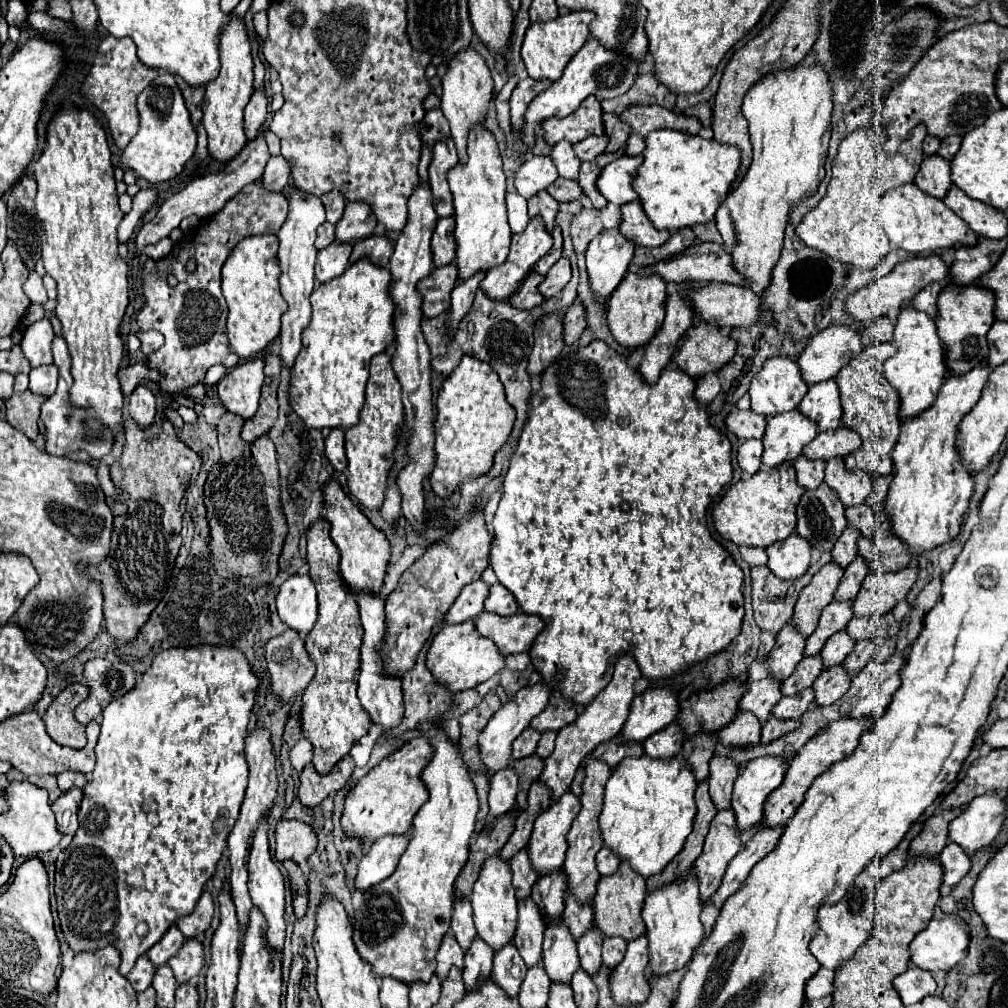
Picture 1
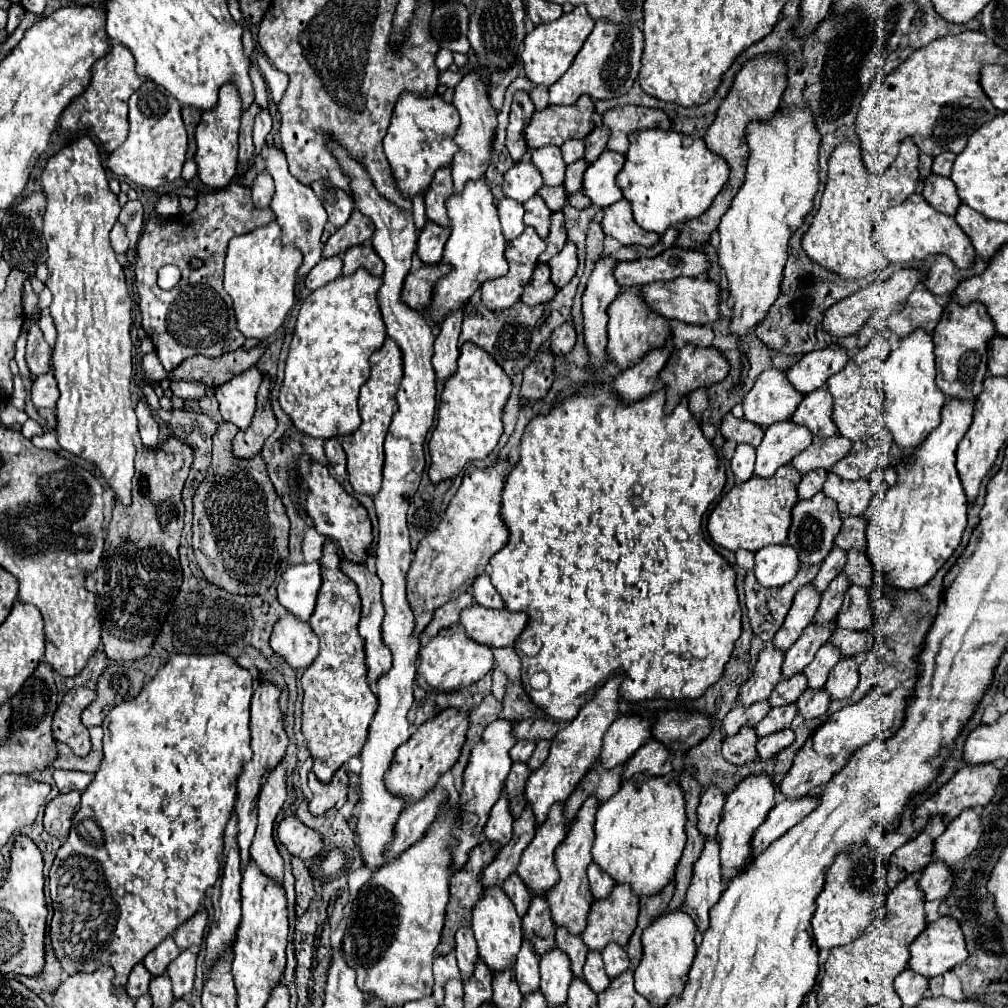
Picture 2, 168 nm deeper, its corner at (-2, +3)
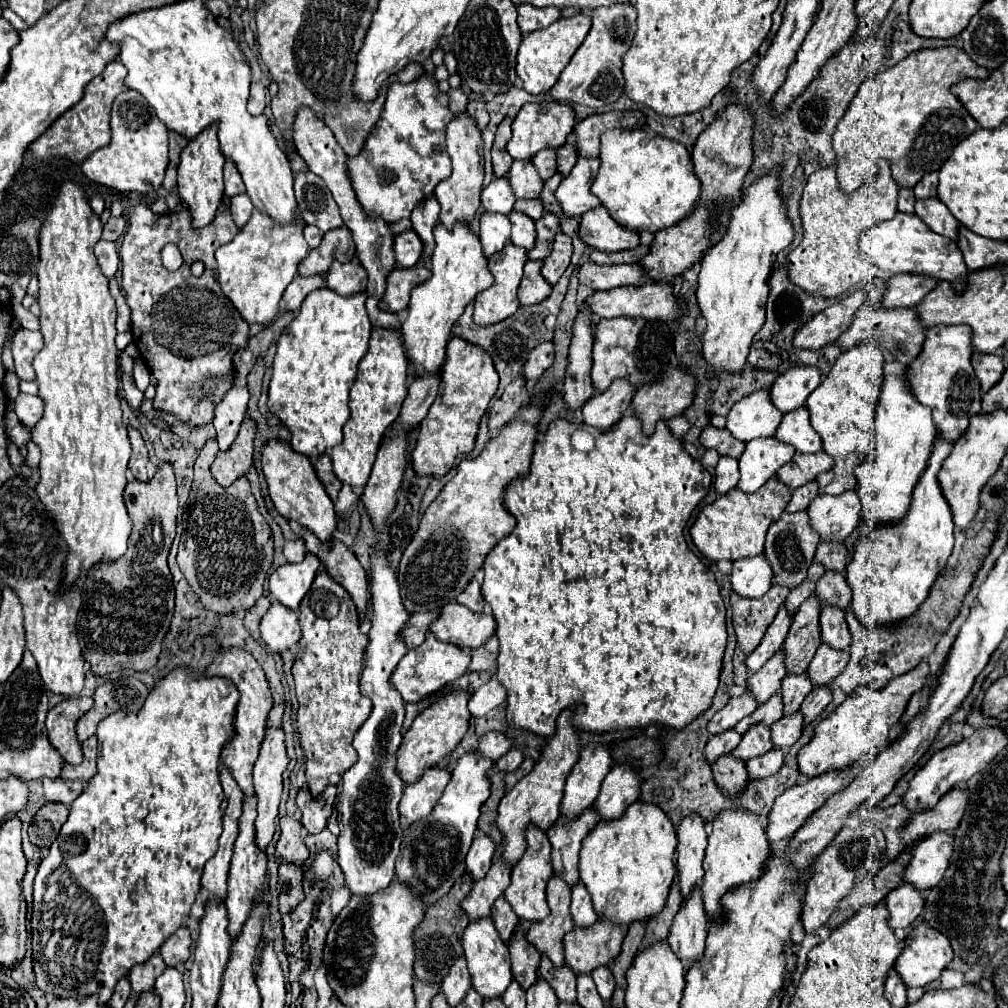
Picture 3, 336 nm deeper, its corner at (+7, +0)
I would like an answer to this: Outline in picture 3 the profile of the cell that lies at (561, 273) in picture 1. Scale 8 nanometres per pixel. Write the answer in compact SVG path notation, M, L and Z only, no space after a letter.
M557 233L555 237L555 243L553 243L553 251L551 255L543 261L543 269L541 269L541 275L551 283L555 285L561 275L565 273L565 269L569 267L569 261L571 261L571 239L565 235L565 233Z

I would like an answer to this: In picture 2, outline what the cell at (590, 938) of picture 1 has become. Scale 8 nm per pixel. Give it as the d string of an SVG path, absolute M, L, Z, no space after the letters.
M588 952L586 964L584 964L584 980L586 980L586 984L588 984L596 994L598 994L598 992L604 992L604 990L608 988L610 978L606 976L604 966L602 966L602 954Z

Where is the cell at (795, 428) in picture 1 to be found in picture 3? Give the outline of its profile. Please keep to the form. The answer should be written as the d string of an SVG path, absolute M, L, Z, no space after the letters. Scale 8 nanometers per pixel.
M761 437L747 443L739 457L739 489L745 493L757 491L767 479L771 479L781 465L791 461L795 449L791 443L783 443L777 437Z

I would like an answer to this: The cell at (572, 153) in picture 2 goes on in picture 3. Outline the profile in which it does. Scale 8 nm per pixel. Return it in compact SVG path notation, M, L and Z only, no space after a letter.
M543 149L533 157L533 165L539 169L539 175L547 181L557 173L557 149Z

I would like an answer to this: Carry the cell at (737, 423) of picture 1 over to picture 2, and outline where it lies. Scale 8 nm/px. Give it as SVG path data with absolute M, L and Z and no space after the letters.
M730 412L722 418L722 424L720 424L720 432L726 440L732 440L736 444L750 444L750 446L758 446L762 436L764 436L764 430L744 418L734 418Z

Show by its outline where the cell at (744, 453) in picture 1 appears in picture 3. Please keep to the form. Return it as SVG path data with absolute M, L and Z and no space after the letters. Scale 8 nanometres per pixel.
M721 457L715 467L715 489L727 493L739 483L739 465L735 457Z

